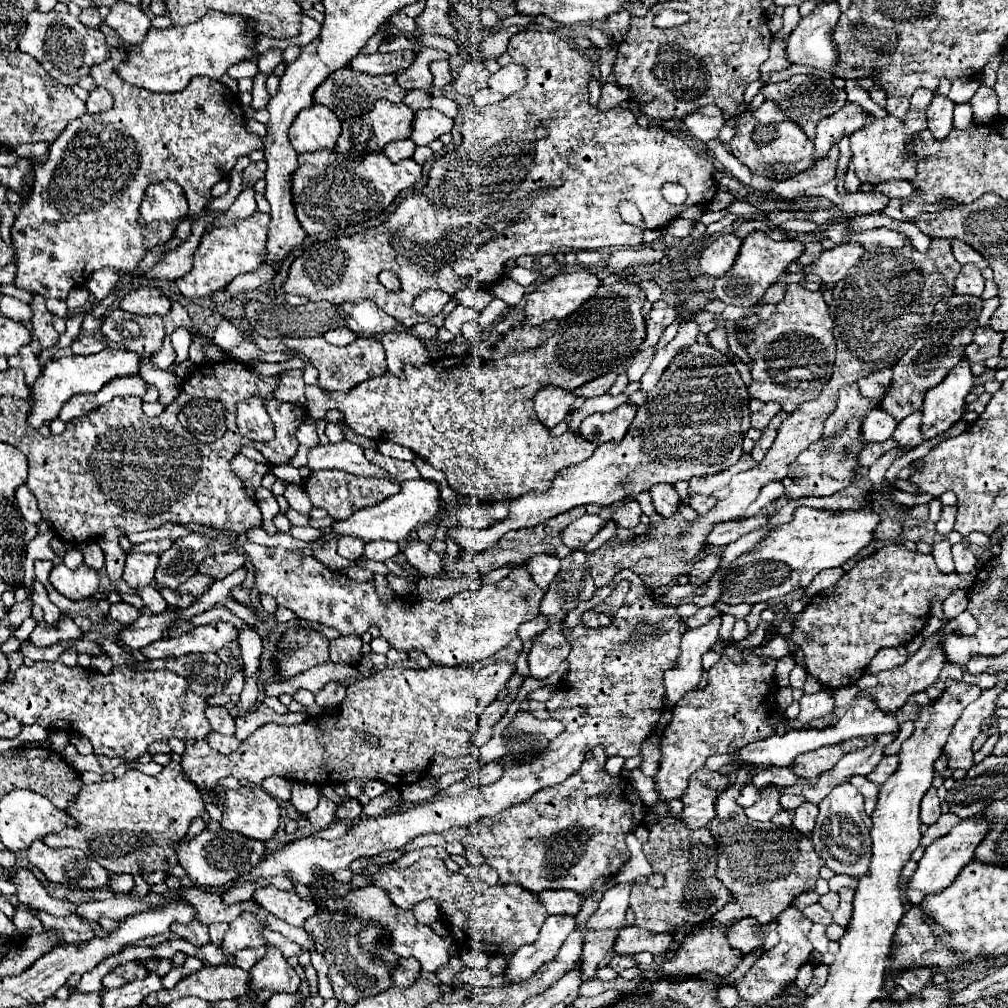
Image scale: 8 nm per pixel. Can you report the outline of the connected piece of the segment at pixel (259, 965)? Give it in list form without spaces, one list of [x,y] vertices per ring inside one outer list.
[[[266,946],[264,958],[252,966],[250,974],[252,974],[252,988],[296,992],[300,986],[300,978],[296,976],[294,968],[274,946]]]

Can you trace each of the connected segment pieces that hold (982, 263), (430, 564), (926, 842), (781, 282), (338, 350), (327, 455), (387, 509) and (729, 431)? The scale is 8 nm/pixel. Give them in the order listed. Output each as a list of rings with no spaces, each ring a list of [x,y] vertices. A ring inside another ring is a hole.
[[[952,240],[952,254],[954,254],[954,258],[956,258],[960,264],[974,264],[974,266],[978,266],[980,270],[988,266],[988,262],[986,262],[972,246],[968,246],[968,244],[960,242],[960,240]]]
[[[414,540],[404,548],[404,554],[408,556],[408,564],[412,564],[420,572],[420,576],[432,578],[432,576],[444,574],[444,566],[442,566],[440,556],[436,556],[428,544]]]
[[[948,812],[948,814],[942,814],[940,818],[938,818],[938,822],[934,824],[934,826],[930,826],[928,828],[928,832],[922,836],[922,840],[920,840],[920,846],[930,846],[934,840],[938,840],[938,838],[942,838],[944,834],[948,834],[950,830],[952,830],[952,826],[954,824],[958,824],[960,822],[960,818],[956,816],[956,814],[952,814],[952,812]]]
[[[784,272],[784,274],[778,278],[778,282],[764,294],[760,302],[764,304],[778,304],[778,302],[784,298],[786,288],[788,288],[788,284],[786,284],[786,272]]]
[[[230,318],[230,322],[240,330],[240,334],[248,340],[252,340],[262,352],[284,352],[284,350],[296,350],[306,354],[312,360],[312,366],[316,370],[320,370],[320,386],[324,390],[330,392],[346,392],[352,390],[354,386],[358,386],[360,382],[364,382],[370,376],[378,376],[386,372],[386,356],[382,350],[382,342],[376,338],[356,338],[352,344],[348,346],[332,346],[328,344],[322,336],[316,338],[290,338],[290,336],[280,336],[280,338],[264,338],[260,336],[254,326],[250,326],[250,322],[246,320],[238,320],[238,318]]]
[[[338,442],[328,446],[316,446],[308,454],[308,468],[310,470],[344,470],[356,476],[376,476],[376,478],[390,478],[394,480],[384,468],[368,462],[360,446],[352,442]]]
[[[416,478],[416,480],[404,482],[402,490],[396,496],[390,496],[376,506],[368,506],[364,510],[358,510],[352,514],[352,518],[348,518],[344,522],[336,522],[332,526],[332,532],[338,536],[356,536],[356,538],[362,538],[364,542],[372,542],[372,540],[402,542],[410,534],[412,528],[434,520],[438,510],[440,510],[438,486],[434,482],[424,480],[424,478]]]
[[[696,342],[686,352],[678,354],[674,358],[674,362],[666,370],[666,374],[662,374],[658,384],[650,390],[646,404],[642,404],[638,408],[638,414],[636,414],[628,434],[624,436],[624,440],[620,444],[612,444],[612,442],[600,444],[596,448],[596,452],[590,458],[586,458],[584,462],[562,468],[556,474],[550,490],[546,490],[546,494],[526,494],[522,498],[512,500],[510,502],[510,514],[504,520],[494,522],[492,526],[482,528],[482,530],[452,526],[452,528],[448,528],[446,536],[450,536],[462,552],[480,554],[480,552],[496,546],[498,540],[506,532],[538,526],[538,524],[546,522],[548,518],[558,516],[562,512],[568,512],[576,506],[582,506],[582,504],[608,506],[608,504],[614,504],[626,496],[636,496],[644,490],[650,490],[654,484],[660,484],[660,482],[674,484],[678,480],[690,480],[694,476],[718,474],[718,472],[730,468],[732,464],[736,464],[744,452],[742,440],[744,440],[744,434],[750,430],[748,402],[750,402],[750,396],[746,392],[746,384],[742,382],[734,364],[728,362],[726,354],[722,354],[720,350],[716,350],[708,344]]]

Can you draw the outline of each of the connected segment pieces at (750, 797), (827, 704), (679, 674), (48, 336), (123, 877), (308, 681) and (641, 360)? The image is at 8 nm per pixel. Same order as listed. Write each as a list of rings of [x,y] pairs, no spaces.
[[[746,782],[746,784],[742,786],[742,790],[740,790],[738,804],[740,804],[742,808],[752,806],[752,802],[754,802],[754,800],[758,800],[758,796],[760,796],[760,792],[762,792],[762,790],[764,790],[764,788],[756,788],[752,782]]]
[[[822,686],[818,694],[808,694],[808,696],[802,696],[800,700],[800,714],[798,714],[798,722],[802,724],[808,724],[816,718],[822,718],[824,714],[832,712],[834,710],[834,700],[832,700],[832,694],[830,694],[830,688]]]
[[[714,616],[708,624],[682,634],[678,670],[668,670],[664,676],[666,708],[672,708],[682,696],[698,688],[698,680],[702,676],[702,654],[708,652],[712,644],[718,640],[720,624],[720,616]]]
[[[34,296],[34,300],[30,302],[30,308],[34,312],[34,318],[32,318],[34,330],[32,332],[38,338],[42,350],[48,350],[54,344],[58,344],[58,338],[60,338],[58,332],[54,330],[54,326],[52,326],[52,314],[46,310],[42,296]]]
[[[110,874],[108,886],[110,886],[114,892],[128,894],[128,892],[132,892],[132,888],[134,888],[134,878],[132,878],[130,874]]]
[[[332,660],[320,664],[320,666],[314,666],[294,678],[288,678],[284,682],[274,682],[274,684],[268,684],[264,688],[264,696],[282,696],[282,694],[288,694],[288,696],[294,696],[298,690],[310,690],[312,694],[316,694],[318,690],[324,688],[324,684],[328,684],[330,680],[354,680],[356,678],[356,668],[354,666],[348,666],[348,664],[336,664]]]
[[[654,346],[648,348],[648,350],[644,350],[644,352],[640,352],[640,354],[632,360],[632,364],[630,364],[630,368],[628,368],[628,378],[630,378],[630,382],[636,382],[636,380],[642,378],[642,374],[648,370],[652,358],[654,358]]]

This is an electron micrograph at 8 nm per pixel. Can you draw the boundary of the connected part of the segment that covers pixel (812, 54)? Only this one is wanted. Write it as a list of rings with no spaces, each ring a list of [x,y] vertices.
[[[818,2],[816,8],[800,20],[788,38],[788,58],[794,64],[806,64],[822,70],[832,70],[838,50],[832,40],[840,8],[836,2]]]

